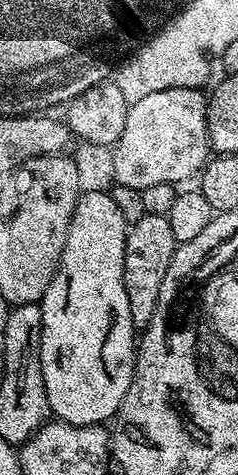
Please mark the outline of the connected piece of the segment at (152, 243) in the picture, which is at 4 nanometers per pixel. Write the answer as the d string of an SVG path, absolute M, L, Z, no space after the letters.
M146 214L126 232L125 254L123 255L123 283L127 287L127 303L131 303L134 326L144 327L151 323L156 300L171 257L178 247L168 217Z

